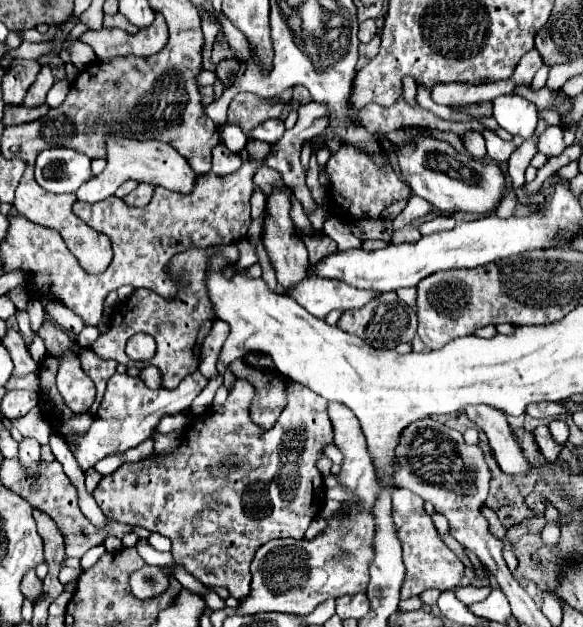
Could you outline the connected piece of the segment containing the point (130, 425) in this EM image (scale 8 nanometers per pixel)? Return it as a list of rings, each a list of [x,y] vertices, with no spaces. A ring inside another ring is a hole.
[[[195,372],[195,374],[189,374],[173,390],[167,390],[167,388],[151,390],[145,386],[145,382],[141,378],[131,378],[129,374],[113,374],[107,382],[107,390],[105,390],[105,396],[99,406],[99,420],[95,420],[93,426],[87,430],[87,434],[77,438],[77,442],[75,442],[77,462],[85,472],[97,460],[101,460],[105,456],[123,454],[123,452],[139,446],[155,432],[157,424],[161,422],[161,418],[165,414],[173,416],[173,414],[189,408],[193,398],[205,388],[205,384],[207,384],[207,380],[199,372]]]

